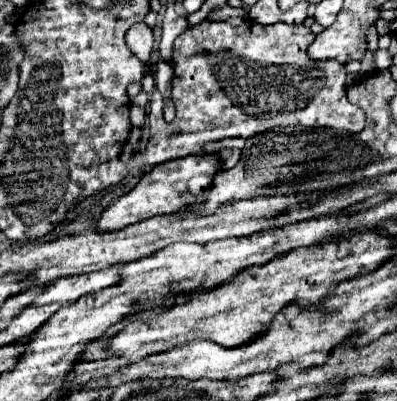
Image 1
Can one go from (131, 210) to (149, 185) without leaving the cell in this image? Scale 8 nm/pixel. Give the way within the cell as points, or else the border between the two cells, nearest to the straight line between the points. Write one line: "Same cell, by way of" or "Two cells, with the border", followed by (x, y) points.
Same cell, by way of (140, 197)

